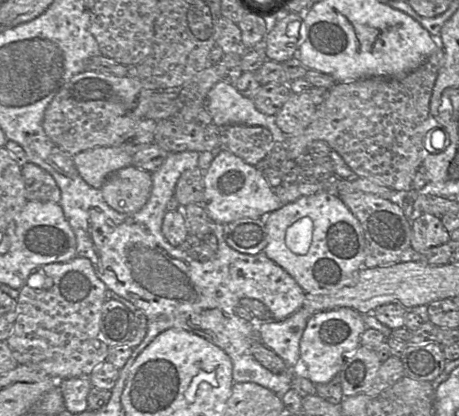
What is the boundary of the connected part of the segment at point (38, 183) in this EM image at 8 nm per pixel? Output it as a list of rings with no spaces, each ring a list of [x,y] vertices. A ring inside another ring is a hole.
[[[28,162],[21,167],[21,172],[27,201],[60,202],[60,188],[47,171]]]

